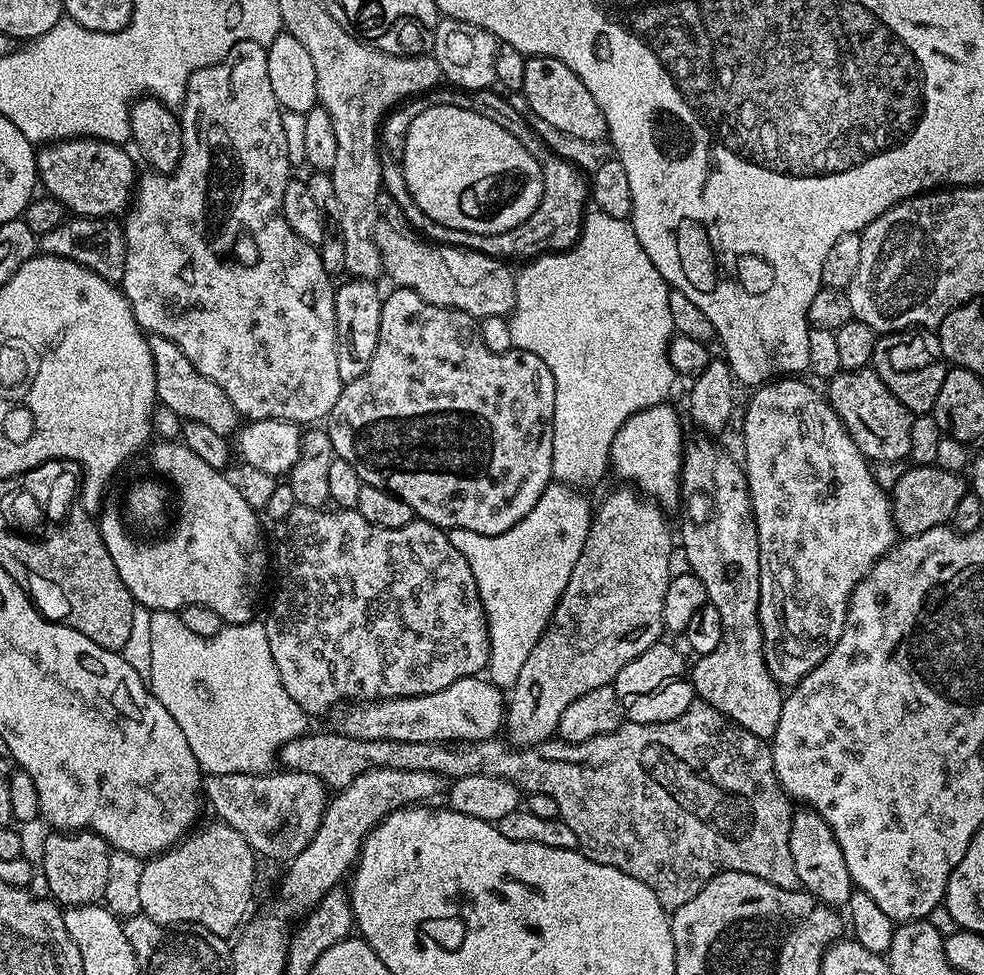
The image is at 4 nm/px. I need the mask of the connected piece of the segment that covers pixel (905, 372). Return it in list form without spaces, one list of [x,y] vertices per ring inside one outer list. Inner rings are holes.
[[[904,328],[901,332],[881,335],[874,346],[870,367],[886,382],[890,394],[913,414],[928,414],[935,409],[942,382],[949,370],[944,359],[940,337],[927,328]]]

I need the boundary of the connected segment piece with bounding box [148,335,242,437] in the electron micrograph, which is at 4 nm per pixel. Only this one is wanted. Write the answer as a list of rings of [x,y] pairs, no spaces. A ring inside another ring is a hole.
[[[149,335],[148,345],[154,358],[156,398],[163,407],[174,410],[174,414],[178,414],[181,421],[202,422],[202,426],[226,437],[231,437],[241,427],[240,411],[234,406],[234,402],[230,402],[230,398],[226,398],[226,390],[202,375],[192,365],[190,358],[186,358],[186,354],[182,354],[182,350],[174,346],[174,342],[161,336]]]

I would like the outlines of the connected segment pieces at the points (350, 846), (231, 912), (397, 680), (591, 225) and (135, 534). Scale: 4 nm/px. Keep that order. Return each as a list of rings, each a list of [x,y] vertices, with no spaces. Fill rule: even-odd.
[[[375,768],[354,778],[350,786],[339,789],[327,801],[324,817],[317,832],[313,834],[313,840],[287,865],[288,873],[285,874],[284,885],[280,888],[277,910],[285,912],[288,916],[299,917],[305,909],[318,903],[327,892],[337,887],[343,881],[340,879],[344,875],[344,879],[349,875],[358,858],[360,847],[373,826],[379,824],[395,808],[407,808],[421,802],[435,801],[432,799],[440,791],[443,793],[445,788],[445,777],[438,772],[426,770]]]
[[[221,822],[213,823],[197,827],[180,843],[145,863],[140,880],[140,910],[159,924],[197,924],[228,938],[245,923],[244,915],[252,904],[258,856],[237,830]]]
[[[298,506],[285,520],[275,525],[274,564],[275,567],[276,564],[280,567],[280,585],[276,588],[272,609],[269,610],[268,617],[263,617],[262,623],[266,630],[266,642],[270,642],[274,666],[278,666],[278,678],[282,678],[282,686],[286,686],[286,694],[290,694],[294,702],[298,702],[305,714],[315,718],[327,708],[335,709],[345,702],[392,700],[395,696],[425,696],[438,690],[446,690],[446,686],[467,676],[480,676],[487,669],[490,658],[488,623],[484,617],[482,598],[478,594],[474,574],[470,574],[470,562],[466,562],[466,558],[458,554],[447,531],[419,518],[413,518],[406,526],[398,526],[398,530],[382,530],[382,526],[366,522],[366,518],[362,518],[362,514],[355,510],[328,511],[324,508]]]
[[[595,210],[589,211],[585,215],[580,238],[571,248],[555,254],[535,257],[527,261],[521,268],[524,269],[515,273],[516,301],[508,320],[512,347],[521,352],[538,354],[538,358],[542,358],[542,362],[546,362],[546,366],[550,366],[550,374],[554,374],[553,481],[567,484],[569,488],[588,490],[584,488],[594,487],[604,475],[606,477],[609,475],[608,454],[616,437],[616,431],[634,414],[645,412],[647,408],[653,408],[656,404],[665,403],[669,399],[668,395],[672,392],[672,383],[677,383],[676,371],[672,369],[668,361],[668,343],[671,342],[674,335],[668,298],[670,285],[662,278],[662,274],[658,274],[658,270],[654,266],[654,262],[650,262],[646,250],[642,250],[642,242],[638,242],[638,234],[634,234],[631,223],[628,220],[610,218],[610,214],[602,214]]]
[[[156,442],[151,445],[152,453],[148,460],[156,472],[165,472],[164,480],[172,484],[176,491],[176,500],[168,492],[152,492],[140,488],[136,497],[128,496],[124,505],[108,504],[98,515],[102,542],[118,566],[118,575],[126,582],[126,590],[140,605],[152,612],[179,613],[185,604],[210,606],[214,614],[224,619],[225,625],[247,624],[256,612],[256,603],[260,600],[260,591],[264,588],[264,575],[270,568],[270,552],[264,549],[264,540],[260,537],[260,524],[256,521],[257,509],[246,506],[246,498],[236,489],[231,479],[224,477],[219,468],[202,462],[194,450],[182,442]],[[168,512],[176,512],[176,521],[165,536],[156,536],[152,528],[164,528],[168,524]],[[136,523],[137,528],[131,528]]]

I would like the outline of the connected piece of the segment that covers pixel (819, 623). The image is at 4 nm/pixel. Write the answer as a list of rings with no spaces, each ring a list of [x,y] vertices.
[[[777,378],[769,383],[759,385],[756,392],[748,400],[748,409],[744,412],[744,460],[742,467],[744,477],[748,480],[748,493],[752,499],[752,516],[756,520],[758,530],[758,546],[760,547],[760,601],[758,602],[758,618],[764,639],[764,657],[766,666],[772,677],[781,686],[794,686],[814,666],[818,666],[830,654],[830,650],[838,642],[848,617],[848,603],[852,591],[864,581],[865,576],[885,554],[897,543],[898,533],[892,520],[892,501],[889,493],[880,488],[873,476],[869,461],[858,450],[858,446],[848,437],[844,425],[840,423],[831,404],[823,395],[820,396],[804,381],[804,378]]]

